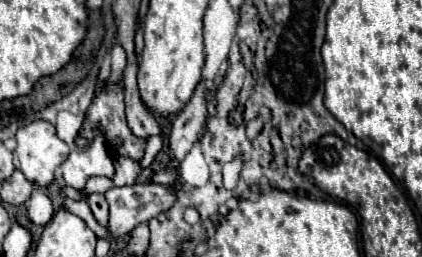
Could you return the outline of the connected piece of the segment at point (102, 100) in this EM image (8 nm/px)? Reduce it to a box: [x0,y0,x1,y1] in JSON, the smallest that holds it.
[83,83,145,159]

